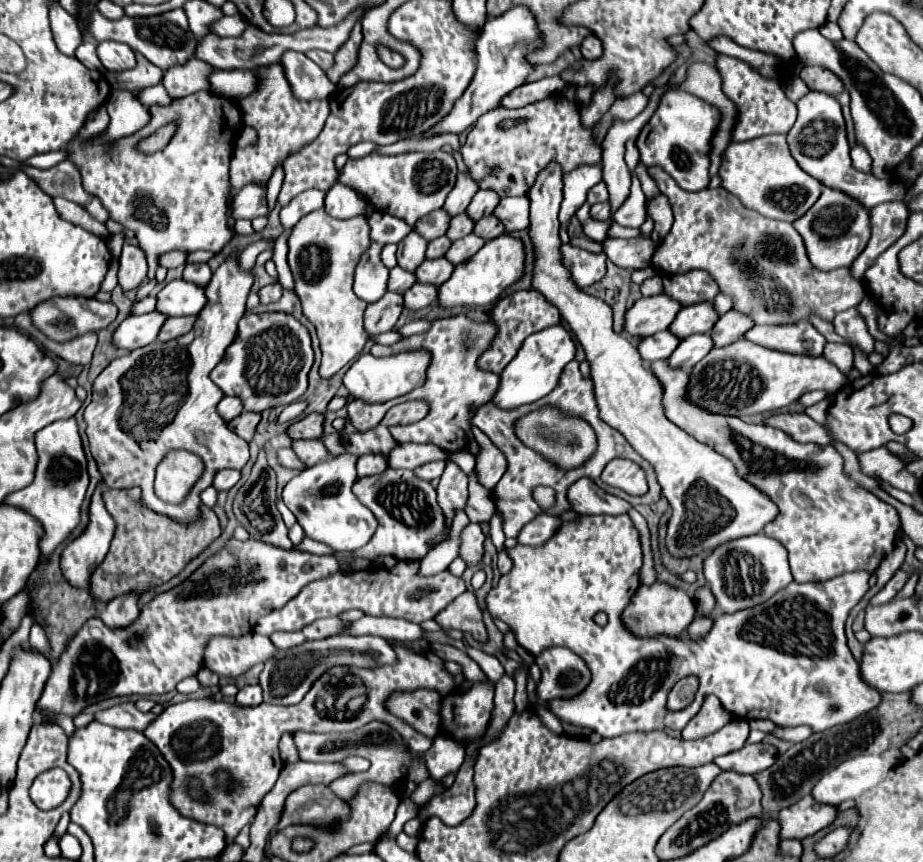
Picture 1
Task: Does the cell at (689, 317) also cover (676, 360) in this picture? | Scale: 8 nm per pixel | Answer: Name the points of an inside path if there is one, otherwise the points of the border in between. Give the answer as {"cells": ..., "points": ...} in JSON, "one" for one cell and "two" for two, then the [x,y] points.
{"cells":"two","points":[[680,340],[688,338],[688,336],[691,336],[692,334],[709,333]]}

